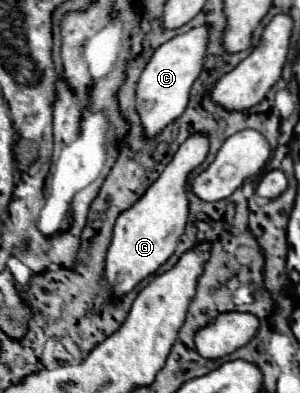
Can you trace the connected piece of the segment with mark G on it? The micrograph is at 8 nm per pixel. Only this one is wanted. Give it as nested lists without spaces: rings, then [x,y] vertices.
[[[192,133],[184,145],[176,151],[172,161],[166,165],[164,173],[150,185],[150,189],[124,213],[118,215],[114,225],[114,237],[108,247],[106,257],[106,279],[114,287],[114,295],[122,297],[132,291],[144,277],[156,273],[156,269],[170,259],[174,253],[180,235],[184,233],[186,219],[188,219],[188,195],[186,195],[186,181],[188,173],[194,171],[208,155],[210,141],[206,133]]]

